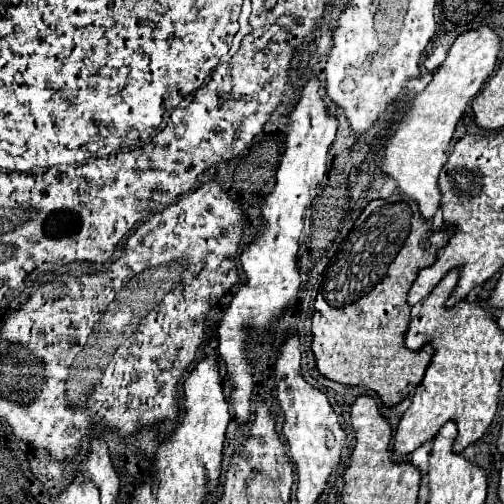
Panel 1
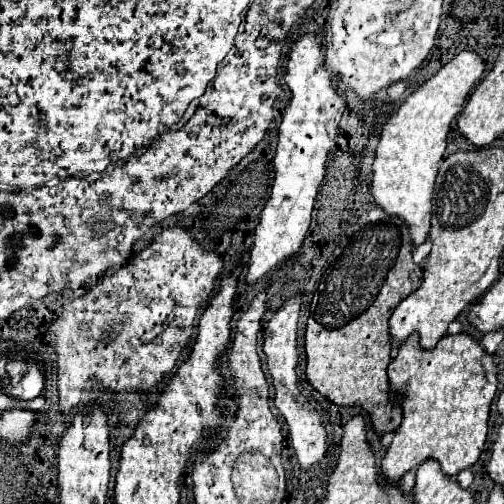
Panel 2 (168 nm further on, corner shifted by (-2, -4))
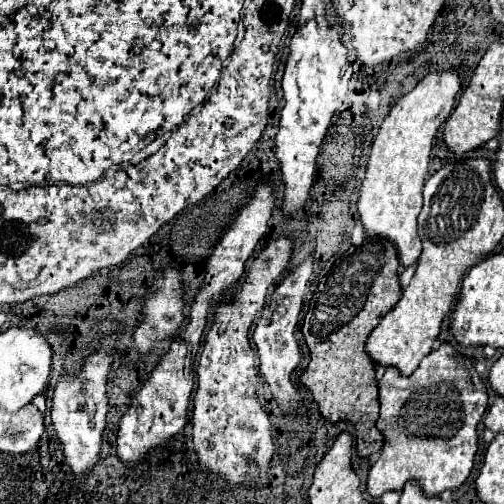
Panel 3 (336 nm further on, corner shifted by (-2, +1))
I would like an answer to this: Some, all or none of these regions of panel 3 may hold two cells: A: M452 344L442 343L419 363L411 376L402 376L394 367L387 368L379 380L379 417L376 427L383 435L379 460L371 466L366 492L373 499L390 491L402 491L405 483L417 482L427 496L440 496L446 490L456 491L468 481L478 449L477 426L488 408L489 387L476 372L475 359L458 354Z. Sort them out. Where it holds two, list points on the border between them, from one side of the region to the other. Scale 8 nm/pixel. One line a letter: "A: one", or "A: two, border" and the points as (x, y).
A: one

